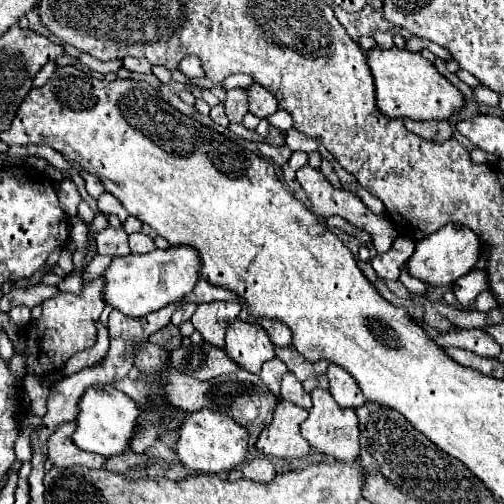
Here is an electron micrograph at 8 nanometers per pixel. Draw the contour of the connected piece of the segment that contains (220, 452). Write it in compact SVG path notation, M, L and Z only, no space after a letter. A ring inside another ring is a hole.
M203 408L203 410L187 414L183 424L179 426L175 454L183 466L187 466L195 472L217 474L221 470L231 470L245 462L247 430L239 428L239 424L235 424L235 420L231 420L231 416Z

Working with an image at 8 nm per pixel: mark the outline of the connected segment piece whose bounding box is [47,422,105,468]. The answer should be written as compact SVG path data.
M73 422L59 424L55 432L47 440L49 460L55 468L67 466L87 466L87 468L101 468L105 458L93 452L83 452L75 444L71 444L71 430L75 430Z

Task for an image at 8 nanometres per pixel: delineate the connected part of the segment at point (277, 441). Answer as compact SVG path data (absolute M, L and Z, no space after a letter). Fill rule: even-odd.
M281 400L273 412L273 422L263 429L255 447L263 456L277 456L285 460L305 456L311 448L299 432L305 418L305 408Z

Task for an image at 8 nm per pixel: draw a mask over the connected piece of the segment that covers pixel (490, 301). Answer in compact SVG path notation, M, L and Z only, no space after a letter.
M485 290L483 294L477 296L477 300L475 300L469 308L471 308L471 310L491 310L491 308L495 308L495 306L497 306L497 302L495 302L493 294L491 294L489 290Z

